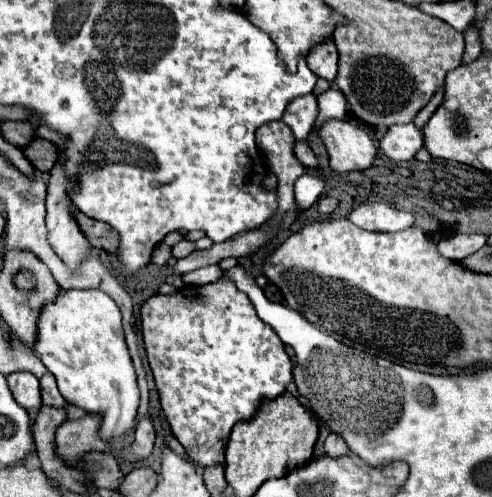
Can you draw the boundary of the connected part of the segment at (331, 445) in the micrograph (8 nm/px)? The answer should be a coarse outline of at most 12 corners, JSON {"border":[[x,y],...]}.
{"border":[[329,434],[325,440],[325,456],[347,456],[349,448],[339,436]]}

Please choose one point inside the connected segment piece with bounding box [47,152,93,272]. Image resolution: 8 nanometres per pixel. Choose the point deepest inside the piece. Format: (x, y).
(70, 245)

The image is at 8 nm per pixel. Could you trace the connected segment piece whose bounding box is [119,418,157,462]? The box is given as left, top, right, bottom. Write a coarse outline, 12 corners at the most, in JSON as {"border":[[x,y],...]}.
{"border":[[139,420],[135,444],[119,452],[123,460],[141,460],[153,452],[155,428]]}

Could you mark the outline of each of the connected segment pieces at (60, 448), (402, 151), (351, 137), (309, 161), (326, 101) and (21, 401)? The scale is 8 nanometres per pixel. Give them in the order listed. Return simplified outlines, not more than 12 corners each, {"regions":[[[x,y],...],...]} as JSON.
{"regions":[[[99,416],[63,422],[55,454],[75,466],[85,452],[109,450],[97,436]],[[413,122],[391,126],[379,146],[397,162],[431,162]],[[351,122],[319,132],[337,172],[367,170],[377,146]],[[307,142],[295,144],[297,160],[307,168],[317,168],[316,156]],[[329,88],[317,96],[317,130],[329,120],[347,120],[341,90]],[[17,372],[7,384],[27,412],[41,408],[39,380]]]}

